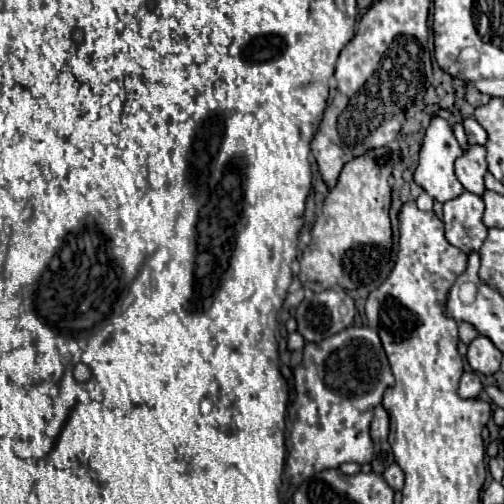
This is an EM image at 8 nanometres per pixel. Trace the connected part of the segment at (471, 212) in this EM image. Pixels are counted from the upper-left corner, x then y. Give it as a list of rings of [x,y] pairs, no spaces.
[[[462,192],[458,198],[444,202],[444,224],[446,224],[446,240],[464,250],[478,250],[484,240],[488,228],[482,224],[482,198],[472,192]]]

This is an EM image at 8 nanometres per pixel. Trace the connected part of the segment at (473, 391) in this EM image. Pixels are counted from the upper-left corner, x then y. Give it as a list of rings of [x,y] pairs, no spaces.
[[[464,372],[462,380],[460,380],[458,394],[462,398],[478,398],[480,392],[482,392],[482,382],[480,382],[478,374],[476,372]]]

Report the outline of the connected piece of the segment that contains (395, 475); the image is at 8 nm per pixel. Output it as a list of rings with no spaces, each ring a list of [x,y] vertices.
[[[392,464],[384,470],[384,480],[390,484],[392,490],[402,490],[404,486],[404,472],[398,464]]]

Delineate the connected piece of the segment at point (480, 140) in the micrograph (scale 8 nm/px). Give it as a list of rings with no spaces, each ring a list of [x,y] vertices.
[[[464,118],[462,126],[466,130],[468,144],[486,144],[486,130],[474,118]]]

